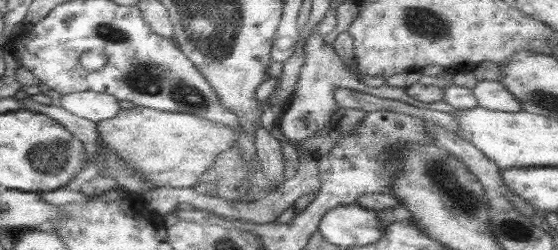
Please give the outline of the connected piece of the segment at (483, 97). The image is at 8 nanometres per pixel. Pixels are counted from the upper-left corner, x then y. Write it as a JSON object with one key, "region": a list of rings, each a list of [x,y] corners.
{"region":[[[478,81],[472,88],[476,105],[484,110],[518,112],[520,103],[498,81]]]}

